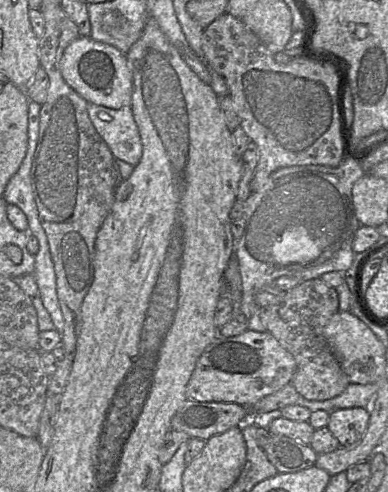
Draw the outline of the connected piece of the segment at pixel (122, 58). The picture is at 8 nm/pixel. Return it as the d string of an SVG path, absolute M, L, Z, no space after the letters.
M78 37L64 50L60 61L61 74L65 82L85 101L120 109L131 105L133 78L126 54L119 49L91 37Z

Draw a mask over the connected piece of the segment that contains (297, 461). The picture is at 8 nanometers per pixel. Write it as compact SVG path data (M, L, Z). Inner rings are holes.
M272 435L262 449L278 473L295 473L314 466L317 460L316 452L309 445L282 435Z

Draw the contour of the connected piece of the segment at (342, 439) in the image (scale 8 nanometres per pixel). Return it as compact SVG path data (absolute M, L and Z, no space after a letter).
M353 407L329 413L327 428L340 447L355 447L364 438L369 421L370 407Z

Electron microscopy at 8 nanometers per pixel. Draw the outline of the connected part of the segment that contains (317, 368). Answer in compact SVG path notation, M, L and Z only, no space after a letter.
M320 278L306 280L288 290L281 304L260 309L260 318L266 331L293 356L296 371L291 383L300 396L307 400L324 401L334 398L350 384L324 338L324 327L338 311L336 289Z

